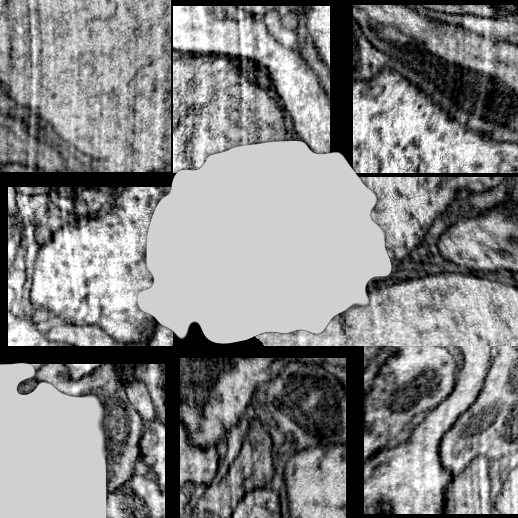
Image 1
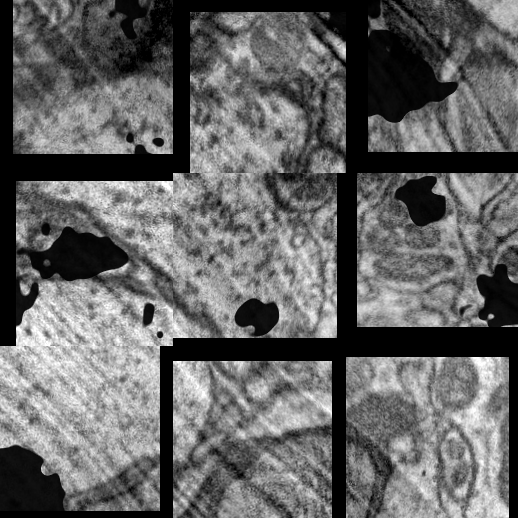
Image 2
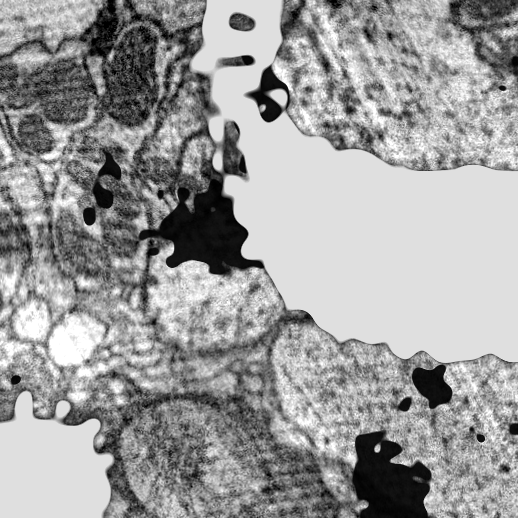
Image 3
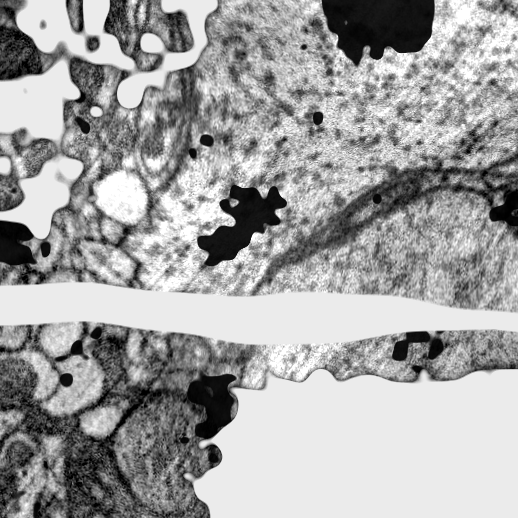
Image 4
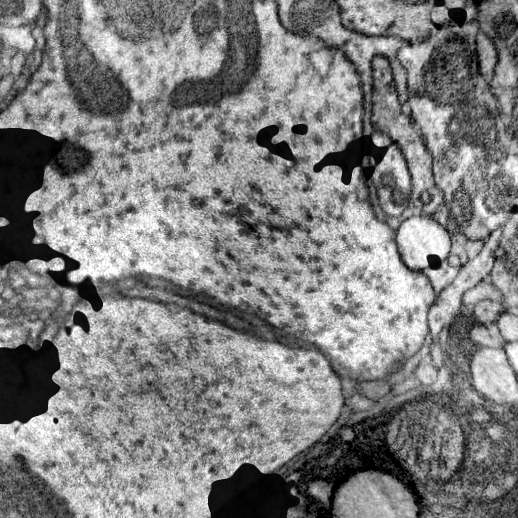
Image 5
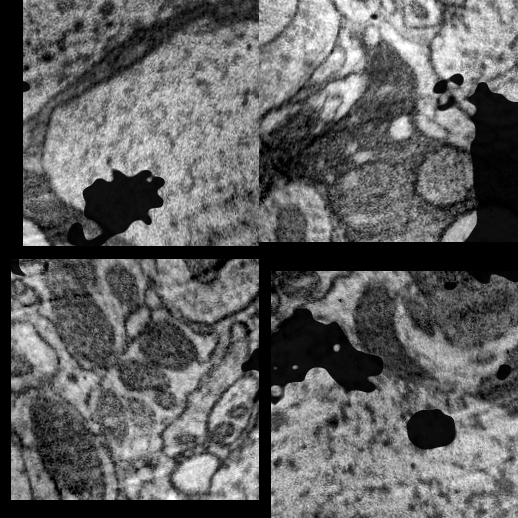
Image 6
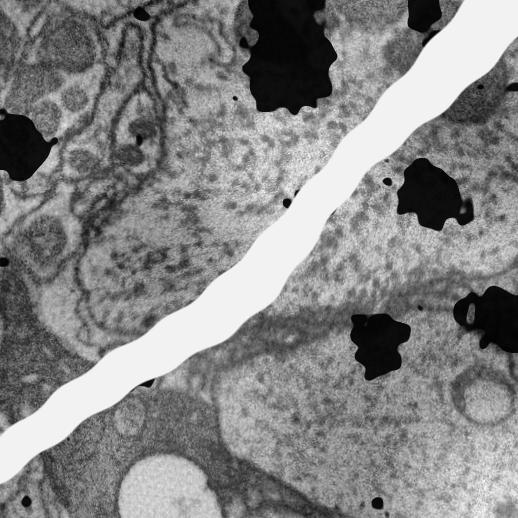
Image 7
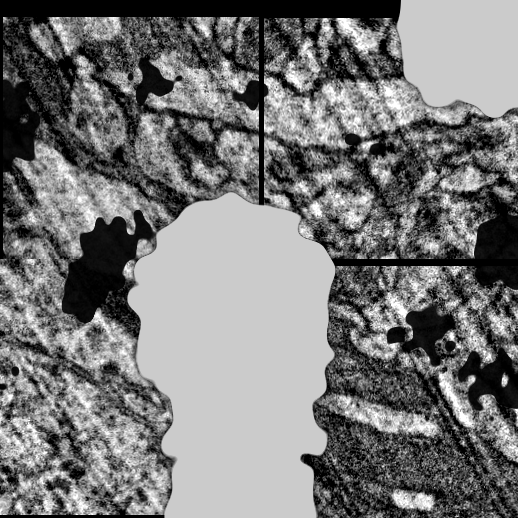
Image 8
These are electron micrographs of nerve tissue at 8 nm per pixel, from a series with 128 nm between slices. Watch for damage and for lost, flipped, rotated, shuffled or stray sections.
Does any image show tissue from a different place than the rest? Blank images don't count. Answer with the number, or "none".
8

